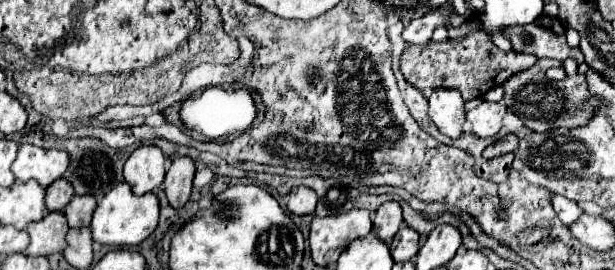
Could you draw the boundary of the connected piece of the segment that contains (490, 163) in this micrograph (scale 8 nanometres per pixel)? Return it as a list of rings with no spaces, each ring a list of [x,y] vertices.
[[[508,153],[504,157],[496,157],[496,159],[478,159],[474,163],[474,173],[478,173],[478,177],[494,181],[494,183],[504,183],[508,179],[508,171],[512,165],[514,155]]]

